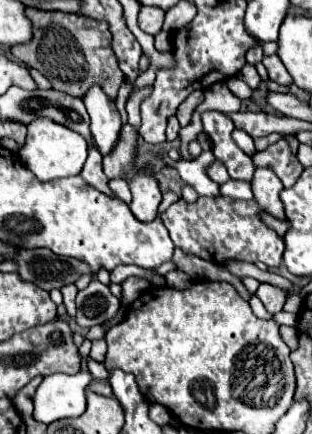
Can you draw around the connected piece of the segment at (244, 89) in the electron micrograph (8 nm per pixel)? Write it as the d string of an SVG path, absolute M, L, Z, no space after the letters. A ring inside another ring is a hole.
M232 77L227 81L229 90L240 99L249 99L252 96L251 88L240 78Z

